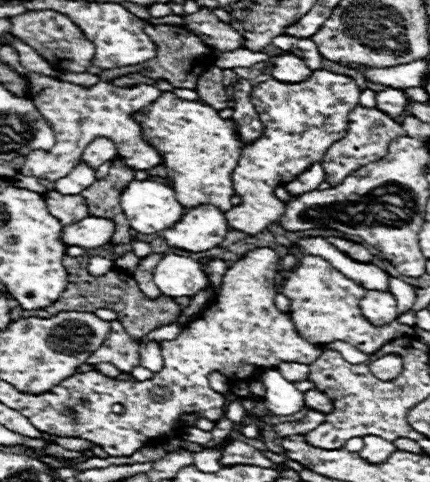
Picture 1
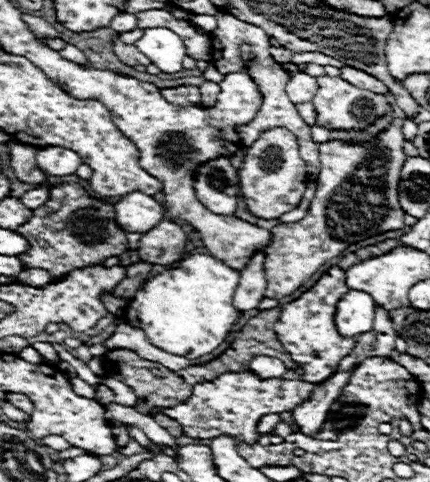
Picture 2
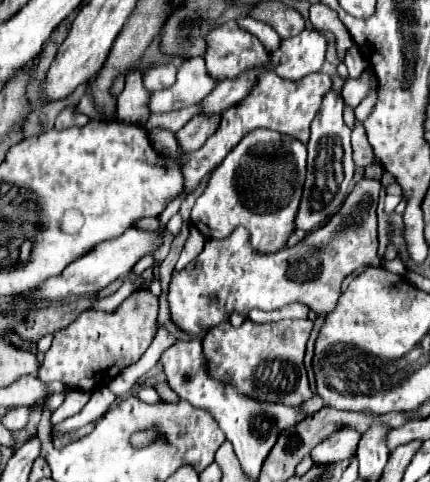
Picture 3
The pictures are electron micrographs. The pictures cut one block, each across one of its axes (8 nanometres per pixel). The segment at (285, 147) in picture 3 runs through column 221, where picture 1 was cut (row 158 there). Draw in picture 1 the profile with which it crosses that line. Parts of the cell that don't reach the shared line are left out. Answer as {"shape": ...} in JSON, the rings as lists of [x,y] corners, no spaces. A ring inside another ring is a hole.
{"shape":[[[162,92],[162,96],[142,114],[138,120],[144,124],[144,138],[156,146],[168,168],[168,178],[176,190],[176,198],[186,208],[212,202],[212,206],[222,212],[232,208],[232,172],[240,158],[242,142],[236,138],[236,128],[232,120],[222,120],[218,110],[204,102],[188,102],[172,92]]]}

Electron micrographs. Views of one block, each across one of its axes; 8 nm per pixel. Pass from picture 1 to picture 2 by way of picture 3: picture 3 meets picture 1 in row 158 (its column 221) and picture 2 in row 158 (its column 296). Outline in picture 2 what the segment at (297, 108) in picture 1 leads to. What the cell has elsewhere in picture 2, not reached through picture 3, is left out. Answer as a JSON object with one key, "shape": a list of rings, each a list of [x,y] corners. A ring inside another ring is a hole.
{"shape":[[[282,128],[260,134],[260,138],[246,150],[238,176],[244,204],[248,206],[252,216],[264,220],[274,220],[294,210],[300,204],[308,184],[306,162],[298,154],[298,142],[292,132]]]}

